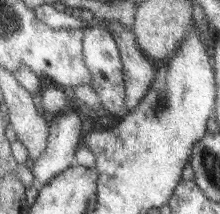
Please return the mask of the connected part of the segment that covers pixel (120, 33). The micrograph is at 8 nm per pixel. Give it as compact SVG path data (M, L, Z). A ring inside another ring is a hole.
M115 21L107 22L105 25L114 36L115 43L119 47L119 53L121 53L125 102L129 112L146 95L156 77L159 66L153 60L147 60L143 56L143 52L137 48L138 42L135 42L132 29Z

